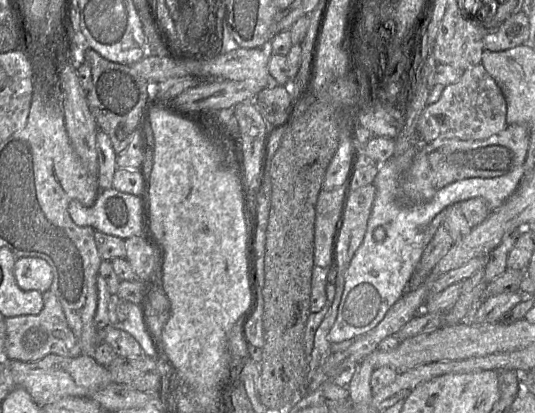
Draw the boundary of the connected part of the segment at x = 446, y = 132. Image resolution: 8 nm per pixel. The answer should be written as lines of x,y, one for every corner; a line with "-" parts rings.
479,64
463,72
460,79
445,86
439,100
427,105
418,118
422,143
436,139
484,140
507,127
505,97
485,68

